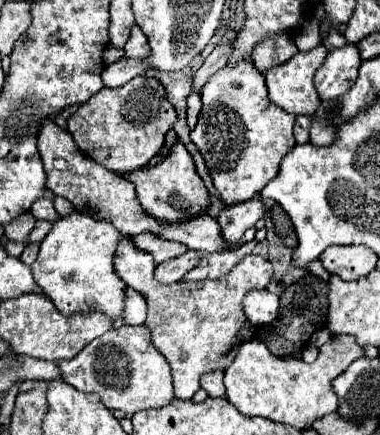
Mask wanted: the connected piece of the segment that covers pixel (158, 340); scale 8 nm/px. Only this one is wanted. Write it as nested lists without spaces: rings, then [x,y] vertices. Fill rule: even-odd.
[[[120,239],[114,257],[116,273],[120,279],[142,293],[148,303],[146,327],[152,333],[154,347],[166,357],[172,369],[174,397],[192,399],[200,389],[200,377],[210,371],[224,371],[234,361],[238,347],[242,345],[240,329],[248,321],[244,315],[244,295],[252,289],[266,289],[272,279],[272,265],[260,255],[246,255],[238,265],[218,277],[204,281],[178,281],[162,285],[154,279],[154,259],[148,253],[138,253],[130,239]]]

